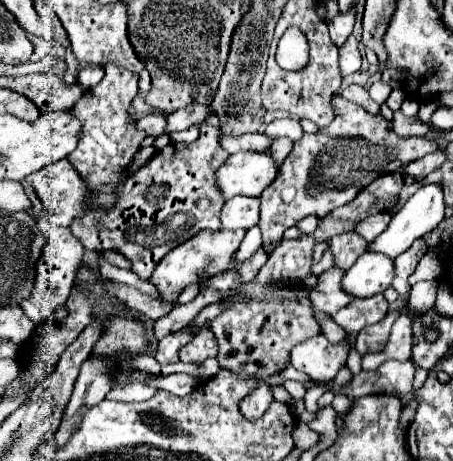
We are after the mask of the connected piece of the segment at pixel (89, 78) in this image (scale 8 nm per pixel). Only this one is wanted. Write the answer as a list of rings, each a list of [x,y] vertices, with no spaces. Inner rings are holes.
[[[90,65],[86,69],[80,71],[78,75],[78,83],[84,87],[84,89],[92,89],[92,85],[98,85],[98,83],[104,77],[104,68],[101,65]]]

